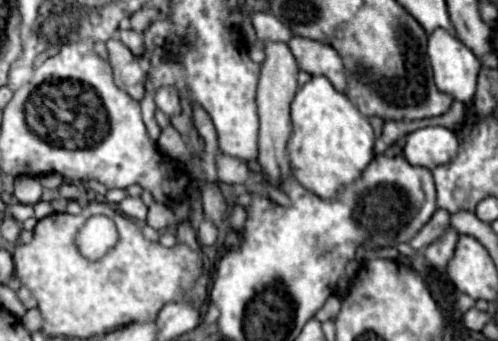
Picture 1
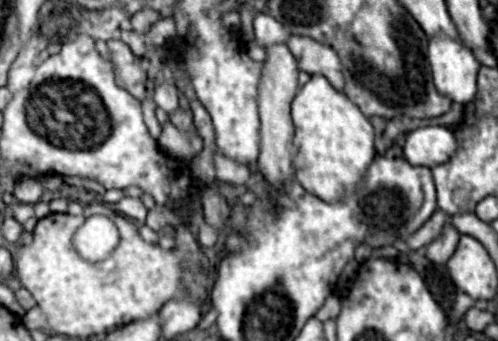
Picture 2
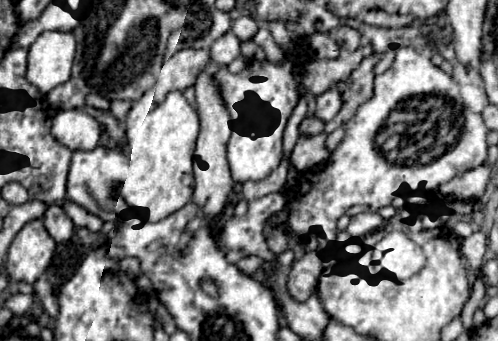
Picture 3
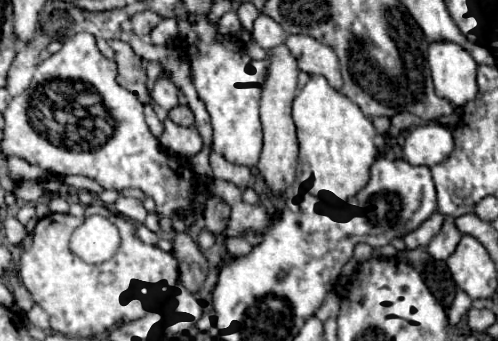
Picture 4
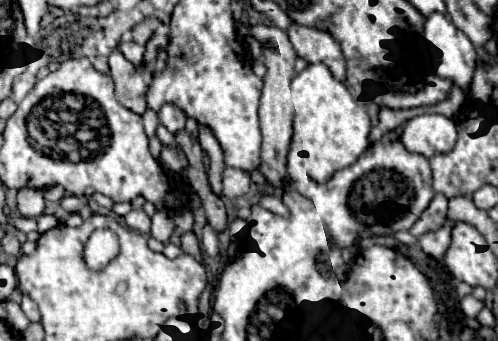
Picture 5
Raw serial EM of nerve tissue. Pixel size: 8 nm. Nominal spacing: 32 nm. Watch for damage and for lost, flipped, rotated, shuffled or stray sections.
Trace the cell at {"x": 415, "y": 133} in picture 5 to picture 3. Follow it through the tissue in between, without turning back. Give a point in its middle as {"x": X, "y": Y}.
{"x": 75, "y": 131}

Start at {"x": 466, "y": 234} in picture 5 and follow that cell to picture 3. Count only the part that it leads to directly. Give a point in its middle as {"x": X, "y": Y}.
{"x": 28, "y": 256}

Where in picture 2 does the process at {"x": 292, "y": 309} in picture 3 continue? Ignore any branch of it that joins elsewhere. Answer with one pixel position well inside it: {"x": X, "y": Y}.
{"x": 177, "y": 317}

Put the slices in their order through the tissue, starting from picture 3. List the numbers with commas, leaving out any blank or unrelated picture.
3, 4, 2, 1, 5

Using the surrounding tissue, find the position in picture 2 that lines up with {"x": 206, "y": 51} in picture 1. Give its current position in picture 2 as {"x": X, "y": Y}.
{"x": 206, "y": 51}

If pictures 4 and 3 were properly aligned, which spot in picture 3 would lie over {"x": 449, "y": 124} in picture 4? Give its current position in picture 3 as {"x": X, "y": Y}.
{"x": 53, "y": 109}

